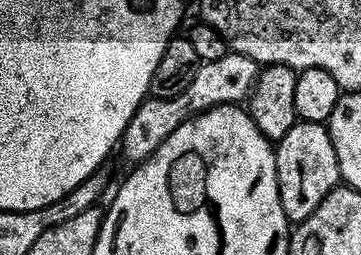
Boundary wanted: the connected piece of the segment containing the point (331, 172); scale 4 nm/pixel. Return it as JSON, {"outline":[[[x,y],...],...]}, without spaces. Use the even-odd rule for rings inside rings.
{"outline":[[[297,121],[275,143],[276,175],[282,208],[289,223],[298,224],[322,204],[322,200],[340,182],[338,156],[334,156],[334,144],[328,135],[328,127],[322,122]]]}

